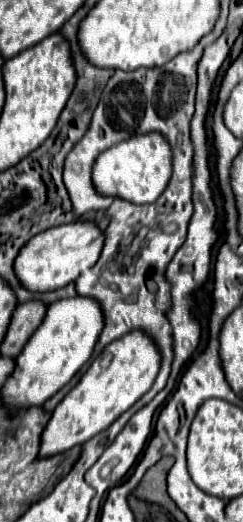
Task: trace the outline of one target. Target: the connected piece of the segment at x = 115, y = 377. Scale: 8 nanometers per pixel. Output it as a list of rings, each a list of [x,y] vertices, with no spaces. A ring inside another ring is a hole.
[[[130,332],[104,348],[104,352],[82,374],[80,382],[54,408],[44,432],[38,458],[62,454],[74,446],[88,442],[106,430],[120,414],[124,414],[142,394],[146,394],[158,374],[160,352],[144,332]]]

